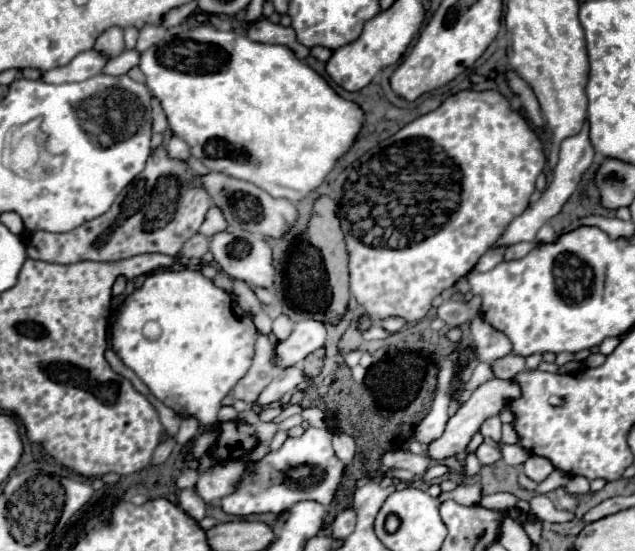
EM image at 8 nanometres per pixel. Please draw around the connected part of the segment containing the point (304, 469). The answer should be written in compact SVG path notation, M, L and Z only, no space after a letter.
M311 426L301 438L287 438L281 450L269 452L263 460L255 462L239 482L239 488L231 496L221 498L219 504L227 514L235 516L263 512L277 514L301 500L315 500L323 506L329 506L341 486L345 466L347 464L335 456L335 450L331 446L331 432L327 428Z

